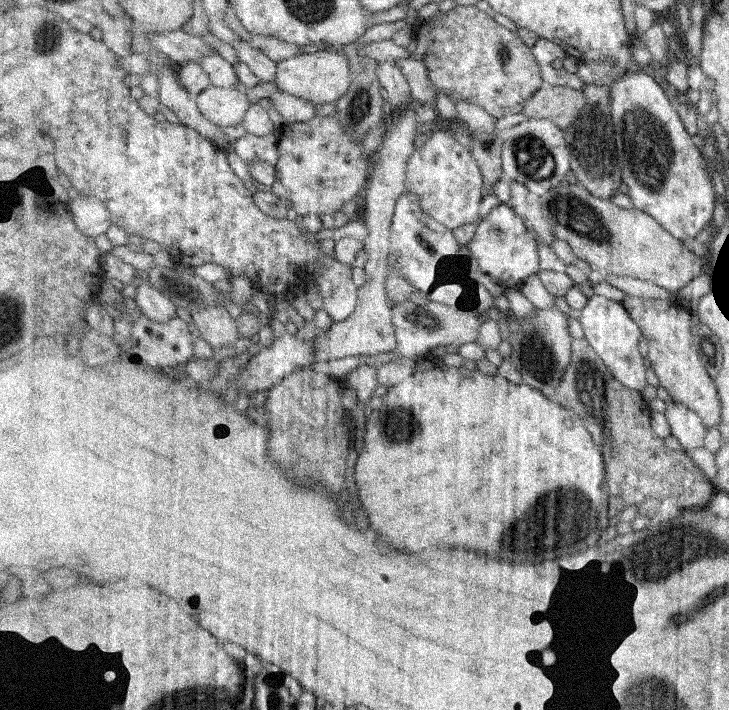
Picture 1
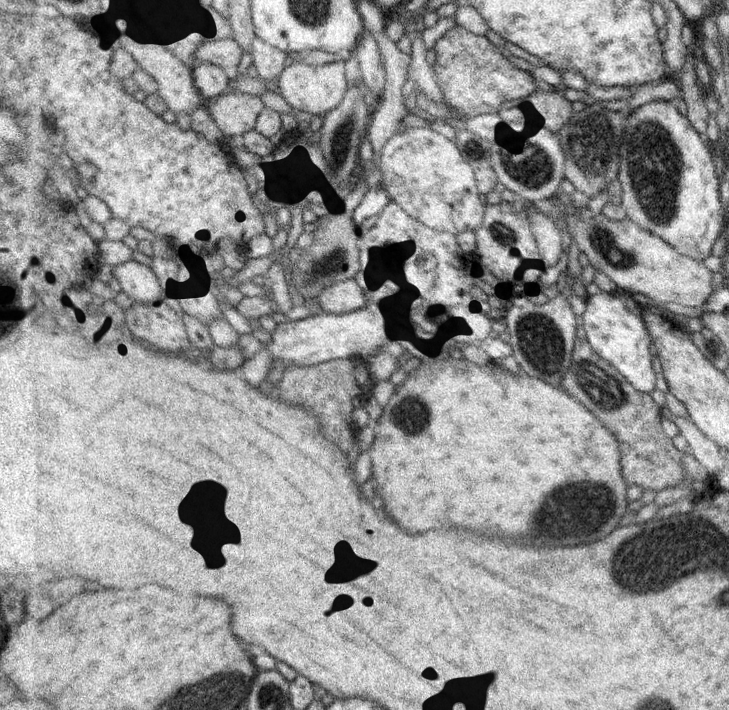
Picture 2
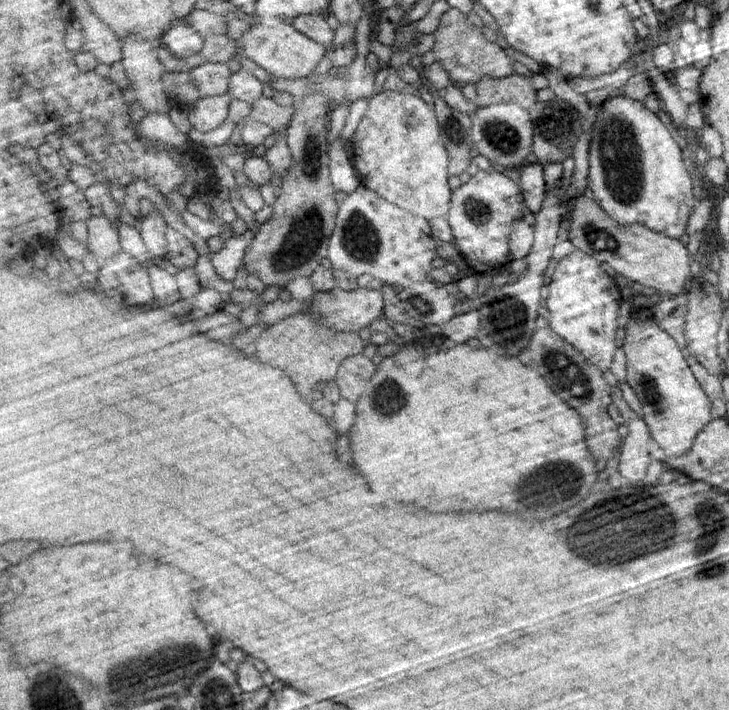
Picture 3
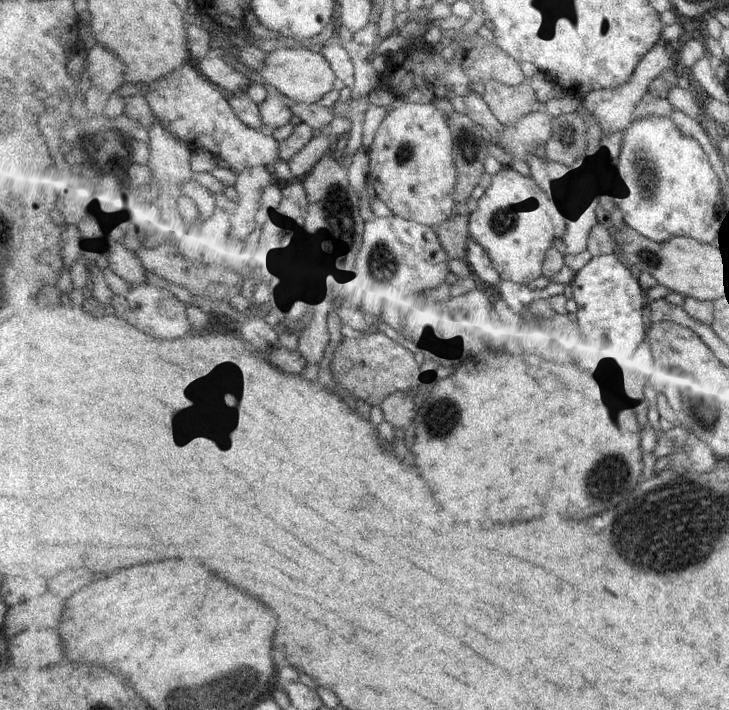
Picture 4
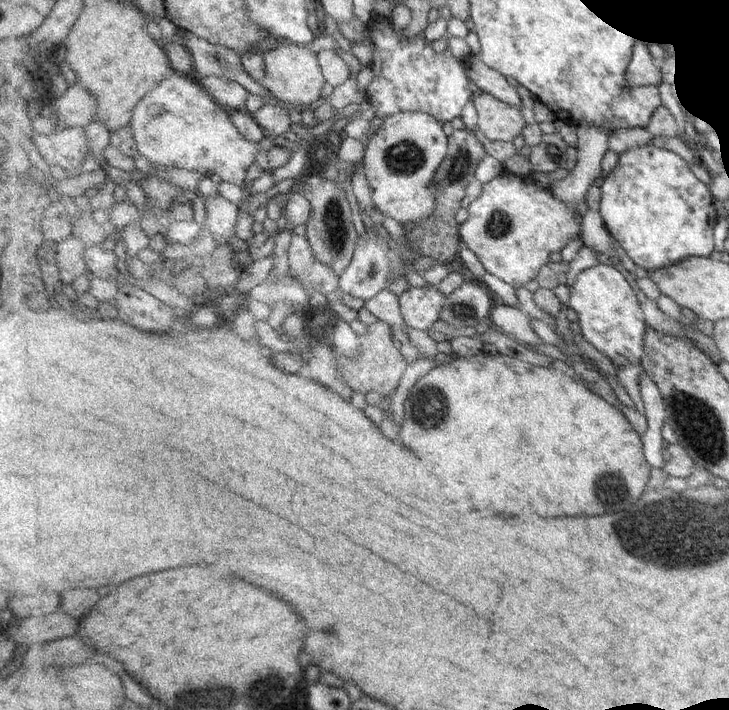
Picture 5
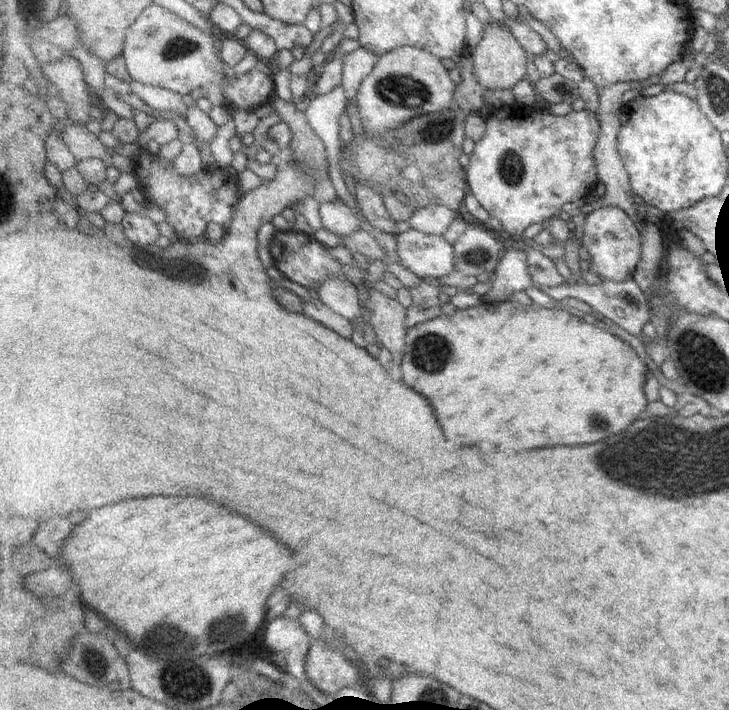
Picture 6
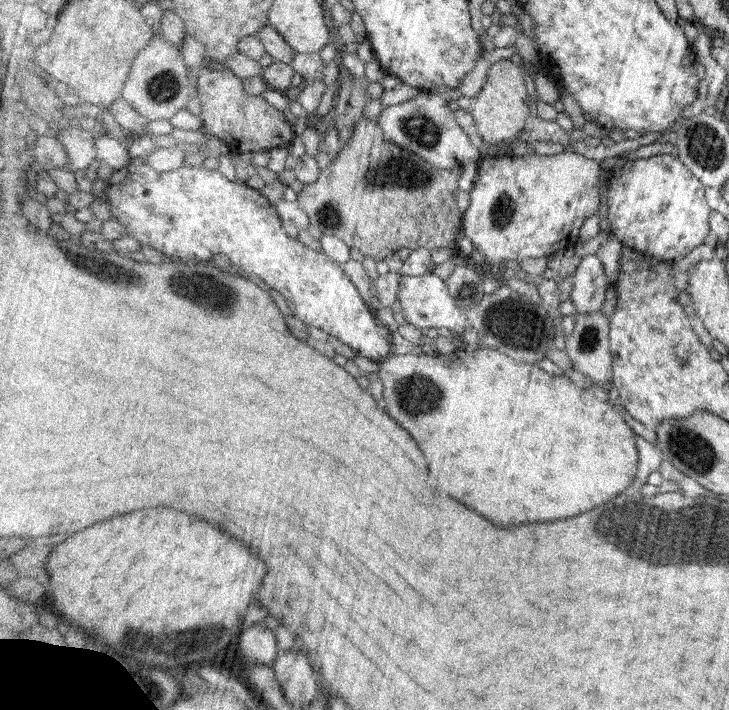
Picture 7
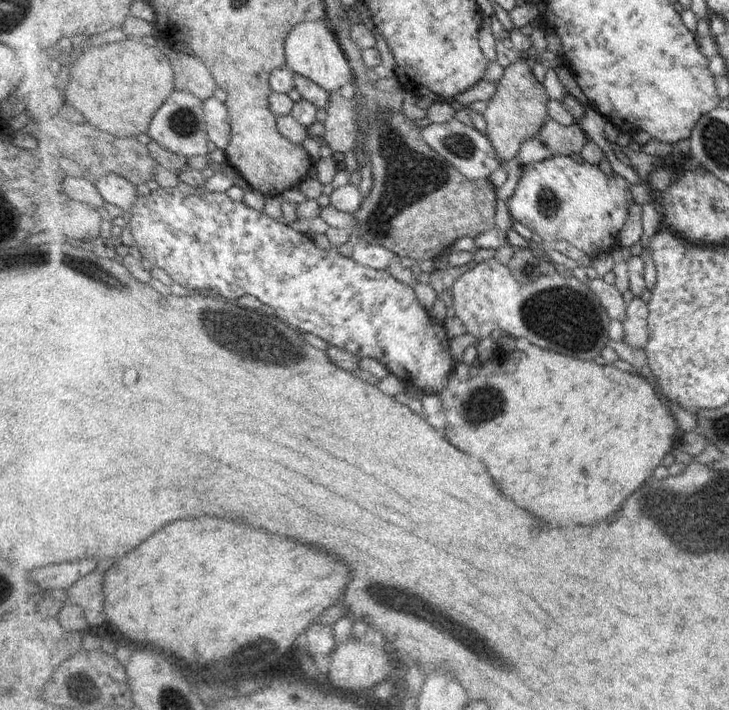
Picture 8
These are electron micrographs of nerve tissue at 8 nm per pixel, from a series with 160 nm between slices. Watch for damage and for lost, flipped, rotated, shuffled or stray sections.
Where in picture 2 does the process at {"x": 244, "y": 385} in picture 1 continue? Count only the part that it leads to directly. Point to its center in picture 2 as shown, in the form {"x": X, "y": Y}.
{"x": 358, "y": 335}

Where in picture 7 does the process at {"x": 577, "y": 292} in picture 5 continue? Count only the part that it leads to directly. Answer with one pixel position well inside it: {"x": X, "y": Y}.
{"x": 589, "y": 289}

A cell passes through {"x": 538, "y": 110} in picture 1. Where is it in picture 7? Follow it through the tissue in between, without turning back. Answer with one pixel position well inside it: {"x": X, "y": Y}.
{"x": 502, "y": 109}

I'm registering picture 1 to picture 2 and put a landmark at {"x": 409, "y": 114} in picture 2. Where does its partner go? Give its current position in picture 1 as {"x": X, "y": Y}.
{"x": 420, "y": 106}

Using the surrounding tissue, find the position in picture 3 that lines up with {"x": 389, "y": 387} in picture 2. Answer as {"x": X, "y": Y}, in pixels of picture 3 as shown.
{"x": 352, "y": 371}

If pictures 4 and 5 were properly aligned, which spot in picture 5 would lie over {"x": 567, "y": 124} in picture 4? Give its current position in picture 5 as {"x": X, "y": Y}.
{"x": 553, "y": 139}

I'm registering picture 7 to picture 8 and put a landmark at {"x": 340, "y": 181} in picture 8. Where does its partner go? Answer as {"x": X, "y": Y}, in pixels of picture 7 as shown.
{"x": 308, "y": 153}

